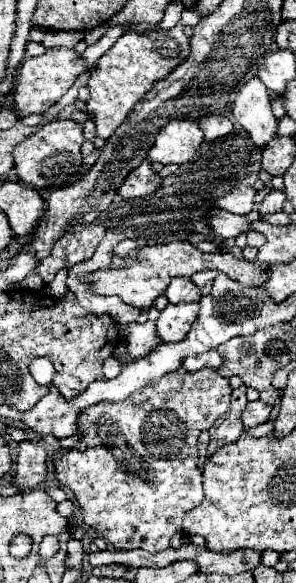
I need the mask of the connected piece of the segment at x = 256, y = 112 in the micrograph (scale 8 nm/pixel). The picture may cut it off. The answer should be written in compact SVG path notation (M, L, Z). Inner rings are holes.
M252 77L236 91L230 109L232 117L248 131L258 147L264 147L276 137L278 121L270 109L270 93L258 77Z

